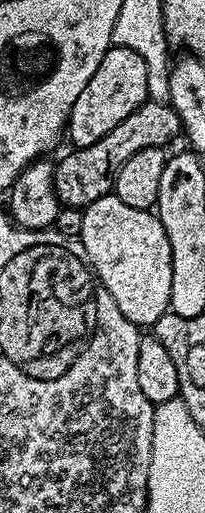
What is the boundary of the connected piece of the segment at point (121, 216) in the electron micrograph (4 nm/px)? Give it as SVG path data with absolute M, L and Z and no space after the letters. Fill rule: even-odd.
M114 193L105 195L83 209L84 218L79 240L85 250L86 260L105 289L112 294L120 312L139 328L150 328L169 311L172 284L171 246L167 231L158 216L149 209L127 206Z

